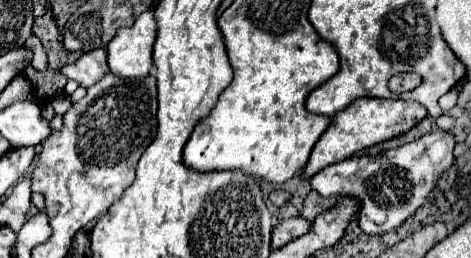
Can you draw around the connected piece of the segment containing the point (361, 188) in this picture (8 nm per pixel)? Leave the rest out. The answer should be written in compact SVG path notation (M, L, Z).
M433 131L407 145L387 149L379 155L351 157L325 167L309 183L321 197L351 197L359 201L357 221L363 233L381 235L401 227L415 211L427 203L437 181L453 165L455 139L447 131Z

